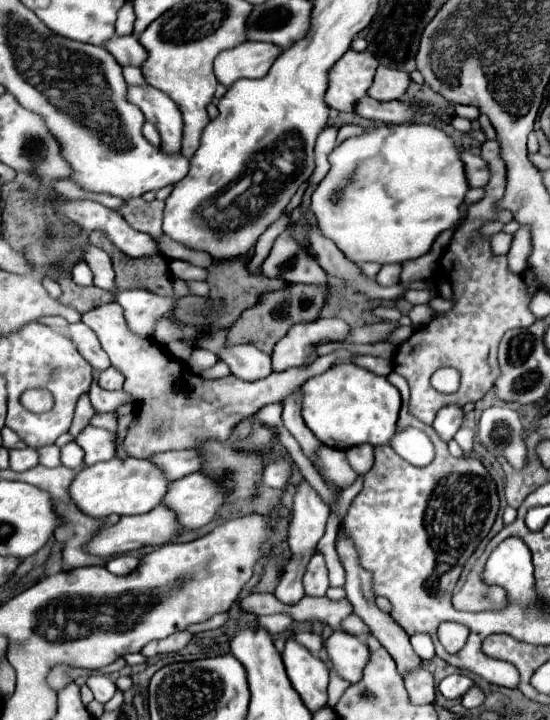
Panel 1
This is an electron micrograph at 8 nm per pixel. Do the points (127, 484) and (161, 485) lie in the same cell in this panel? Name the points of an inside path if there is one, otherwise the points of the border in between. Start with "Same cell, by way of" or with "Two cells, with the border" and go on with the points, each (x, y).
Same cell, by way of (144, 487)

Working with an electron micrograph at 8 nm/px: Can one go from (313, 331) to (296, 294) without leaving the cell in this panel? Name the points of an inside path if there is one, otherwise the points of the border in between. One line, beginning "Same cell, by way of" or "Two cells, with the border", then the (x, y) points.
Two cells, with the border (271, 355), (273, 347), (281, 339), (284, 339), (284, 336), (292, 329), (292, 326), (295, 326), (299, 323), (313, 322), (318, 319)

